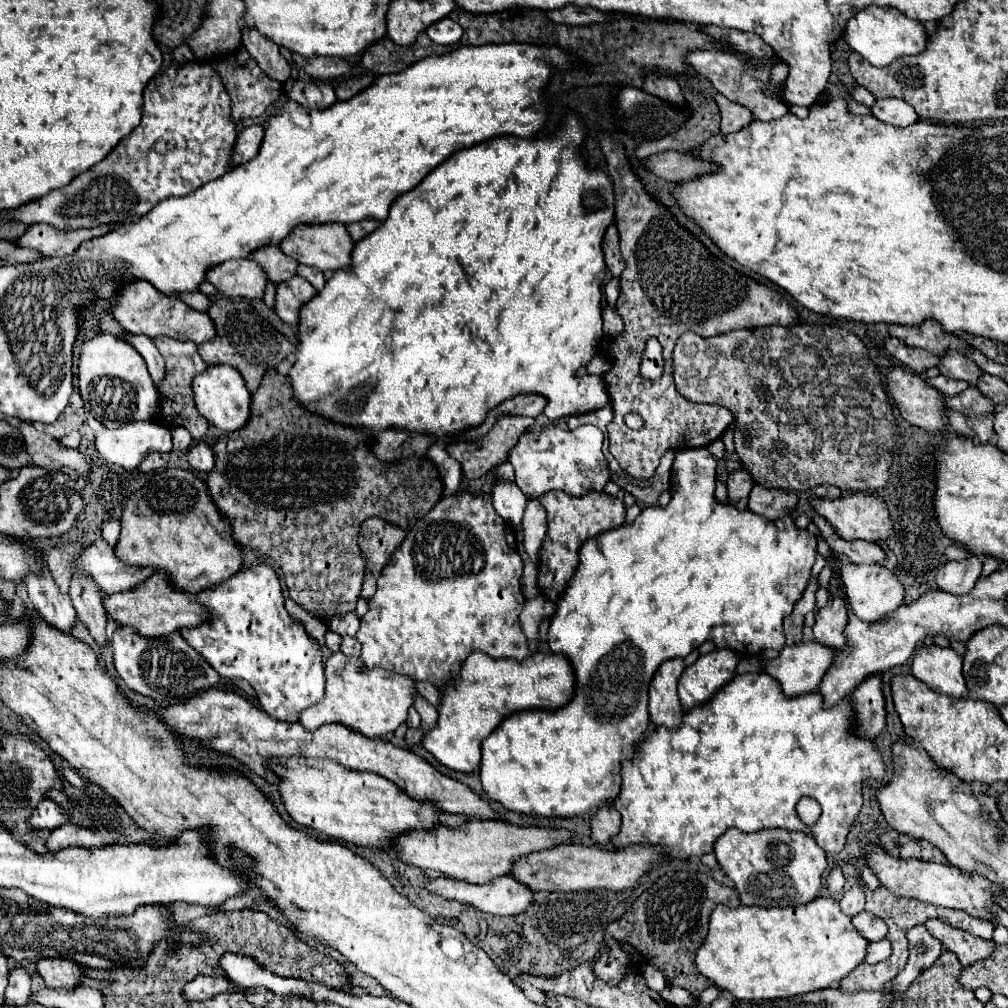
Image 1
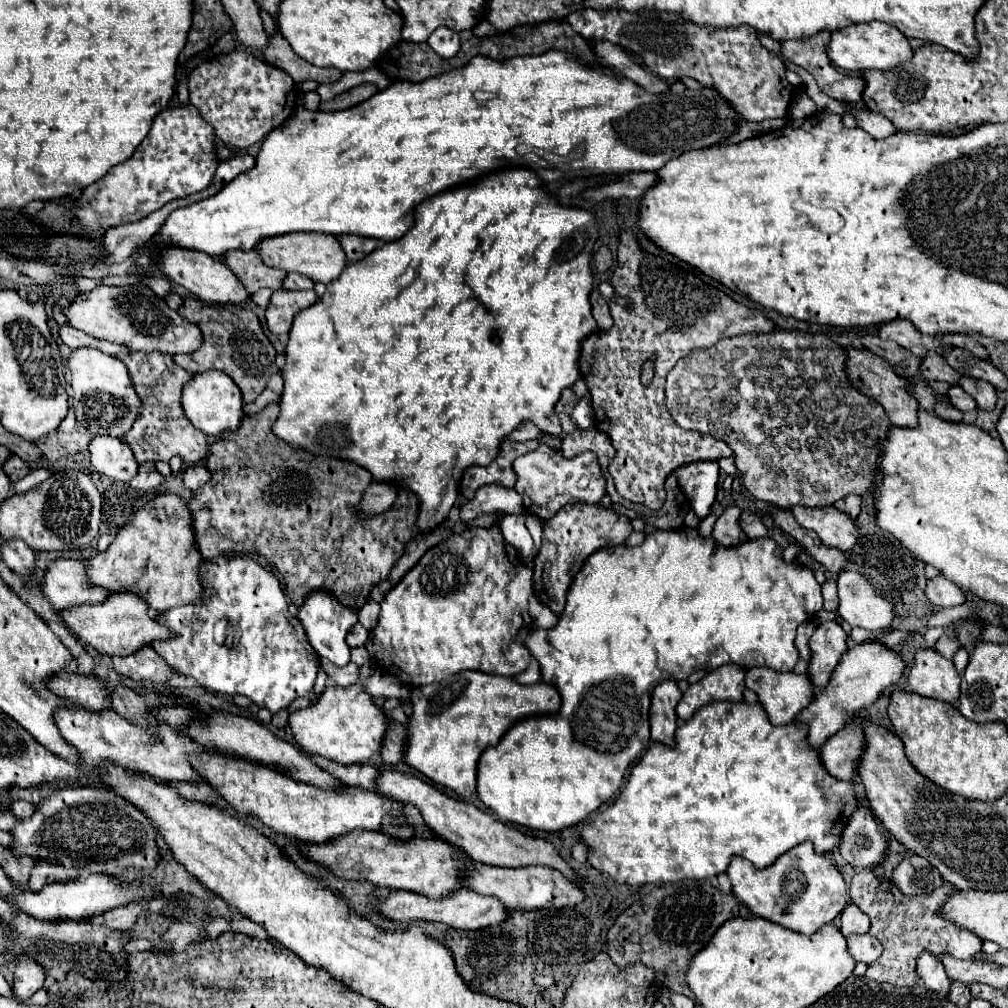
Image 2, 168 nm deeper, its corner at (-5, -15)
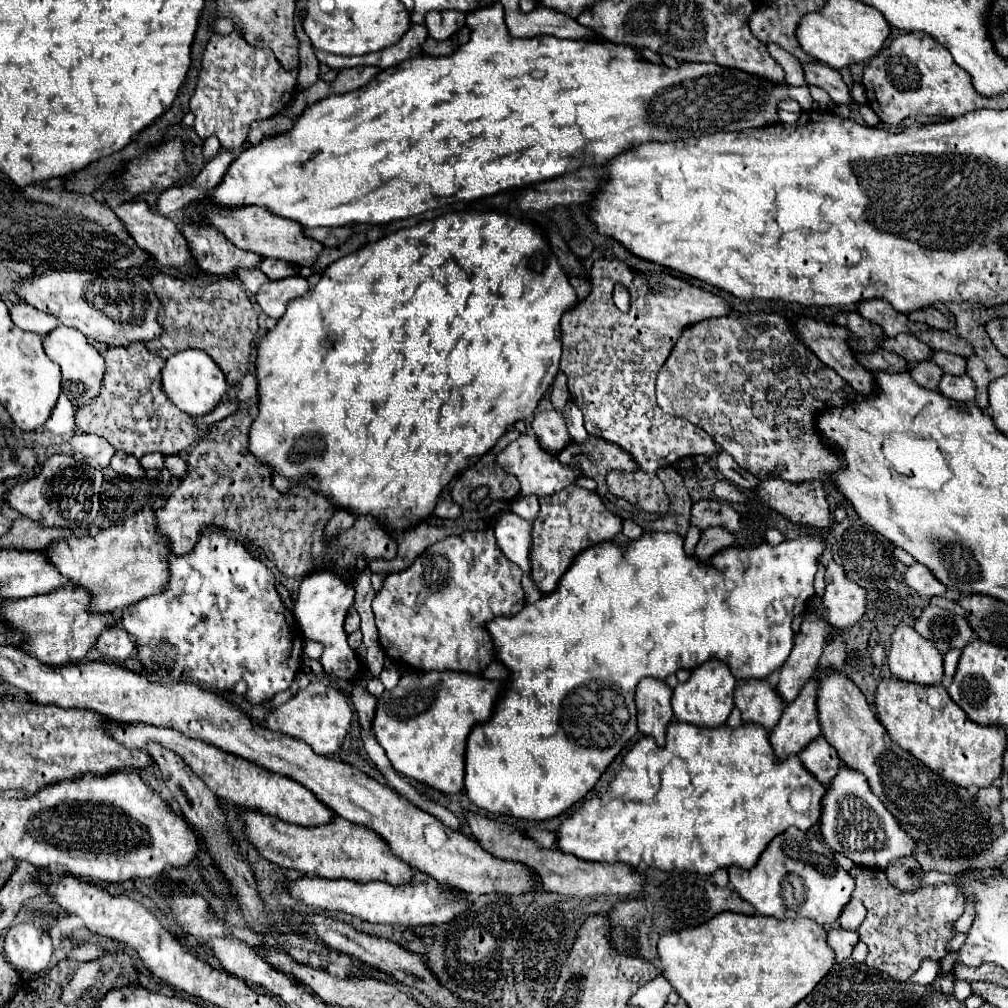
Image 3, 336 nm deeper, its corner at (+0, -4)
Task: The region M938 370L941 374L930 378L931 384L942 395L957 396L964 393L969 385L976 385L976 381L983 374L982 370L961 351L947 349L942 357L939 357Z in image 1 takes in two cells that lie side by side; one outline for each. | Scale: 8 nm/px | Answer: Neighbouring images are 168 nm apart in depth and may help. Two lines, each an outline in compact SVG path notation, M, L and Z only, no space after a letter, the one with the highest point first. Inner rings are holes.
M947 349L942 357L939 357L938 370L943 376L967 382L968 385L976 385L976 381L983 374L982 370L961 351Z
M938 374L938 376L930 378L927 381L928 384L931 384L936 390L942 392L942 395L947 396L957 396L969 388L967 382L948 378L948 376L943 376L942 374Z

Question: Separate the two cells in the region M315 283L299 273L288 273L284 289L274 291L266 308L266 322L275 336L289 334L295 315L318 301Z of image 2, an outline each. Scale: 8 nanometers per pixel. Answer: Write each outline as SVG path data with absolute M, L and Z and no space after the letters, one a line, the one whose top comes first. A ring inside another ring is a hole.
M288 273L284 282L284 289L288 290L313 290L315 283L309 277L299 273Z
M315 290L274 291L266 308L266 322L275 336L289 334L295 315L318 301Z

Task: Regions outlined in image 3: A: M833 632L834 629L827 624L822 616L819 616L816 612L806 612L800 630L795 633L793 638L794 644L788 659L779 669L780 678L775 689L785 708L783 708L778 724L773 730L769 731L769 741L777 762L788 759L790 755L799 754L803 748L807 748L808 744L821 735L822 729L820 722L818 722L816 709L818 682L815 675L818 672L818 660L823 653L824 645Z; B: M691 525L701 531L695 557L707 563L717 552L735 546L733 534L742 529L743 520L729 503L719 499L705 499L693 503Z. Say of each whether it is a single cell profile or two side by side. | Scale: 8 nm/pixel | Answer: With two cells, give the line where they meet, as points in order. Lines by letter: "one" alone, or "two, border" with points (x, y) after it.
A: two, border (814, 677), (801, 688), (790, 703), (785, 705)
B: two, border (701, 531), (707, 527), (718, 526), (733, 533)

